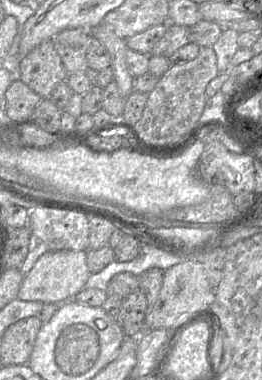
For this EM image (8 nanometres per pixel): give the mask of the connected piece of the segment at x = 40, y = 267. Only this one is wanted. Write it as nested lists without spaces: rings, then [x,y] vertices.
[[[48,251],[41,255],[24,276],[17,298],[23,301],[62,304],[74,299],[89,279],[86,251]]]

